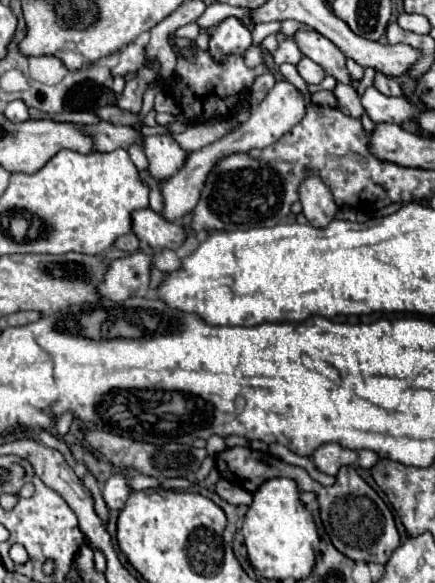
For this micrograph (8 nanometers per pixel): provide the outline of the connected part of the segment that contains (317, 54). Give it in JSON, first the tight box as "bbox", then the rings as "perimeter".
{"bbox":[294,30,354,82],"perimeter":[[[300,30],[294,34],[294,42],[302,50],[302,54],[320,64],[326,74],[334,76],[338,82],[354,82],[346,68],[346,56],[328,38],[324,38],[316,30]]]}

